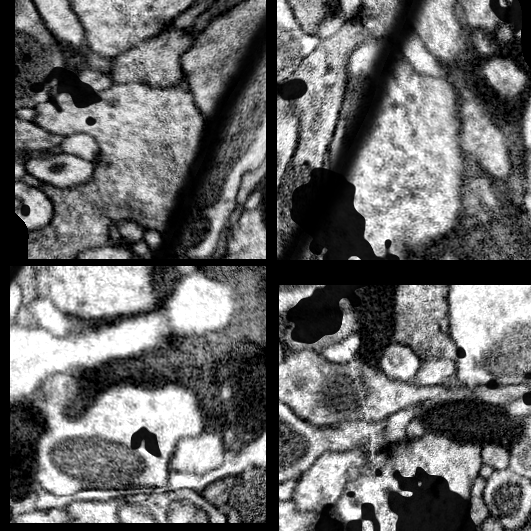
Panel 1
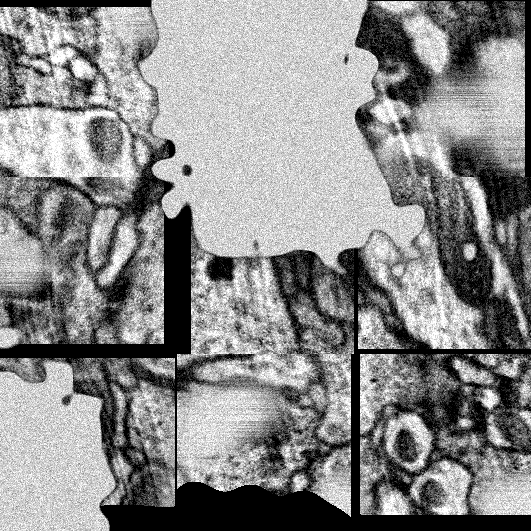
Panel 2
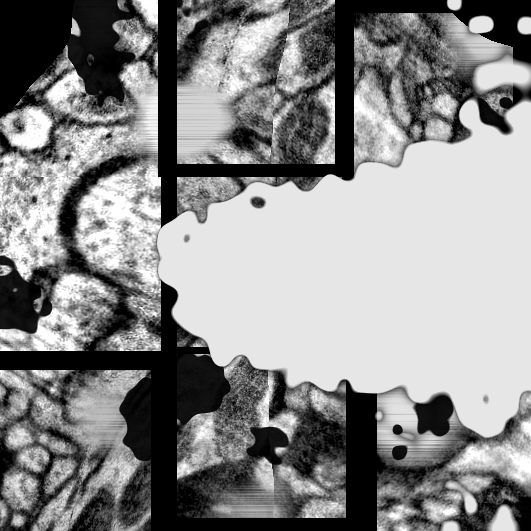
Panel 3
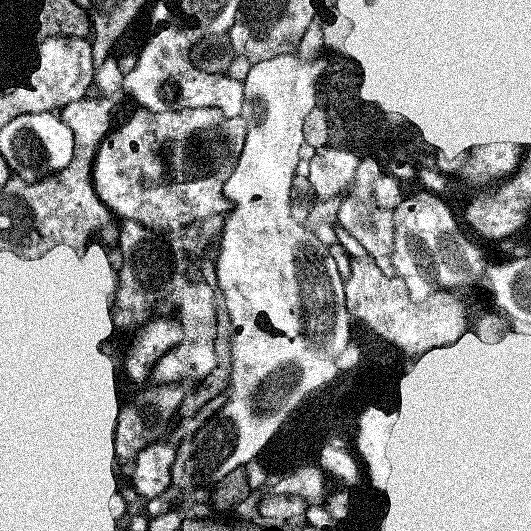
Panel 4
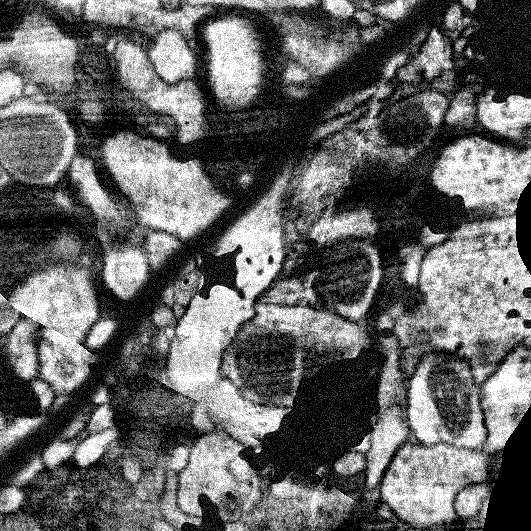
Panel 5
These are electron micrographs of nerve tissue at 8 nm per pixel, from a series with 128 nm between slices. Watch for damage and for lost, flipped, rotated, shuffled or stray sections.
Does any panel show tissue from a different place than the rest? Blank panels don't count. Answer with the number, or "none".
none

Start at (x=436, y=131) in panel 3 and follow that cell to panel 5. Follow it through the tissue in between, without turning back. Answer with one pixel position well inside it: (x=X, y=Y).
(x=103, y=416)

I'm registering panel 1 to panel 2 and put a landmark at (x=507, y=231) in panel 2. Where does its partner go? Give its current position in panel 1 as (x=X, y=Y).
(x=239, y=206)

